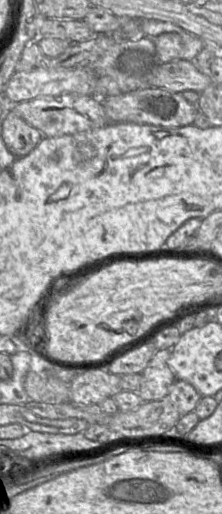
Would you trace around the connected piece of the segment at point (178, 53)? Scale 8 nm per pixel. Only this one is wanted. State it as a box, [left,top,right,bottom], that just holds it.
[153,32,206,63]

